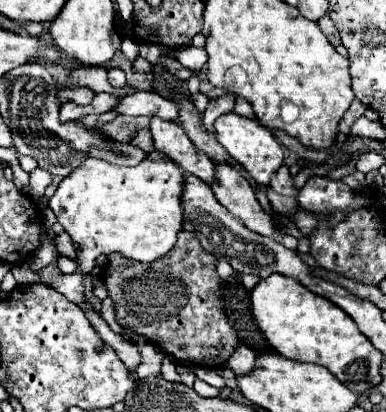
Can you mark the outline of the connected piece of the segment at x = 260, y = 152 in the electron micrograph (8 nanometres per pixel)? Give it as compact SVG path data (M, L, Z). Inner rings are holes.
M225 113L215 121L215 137L217 141L227 149L227 153L259 183L259 185L269 185L271 175L283 165L283 151L281 145L277 143L275 135L261 127L255 119L245 119L235 113Z

